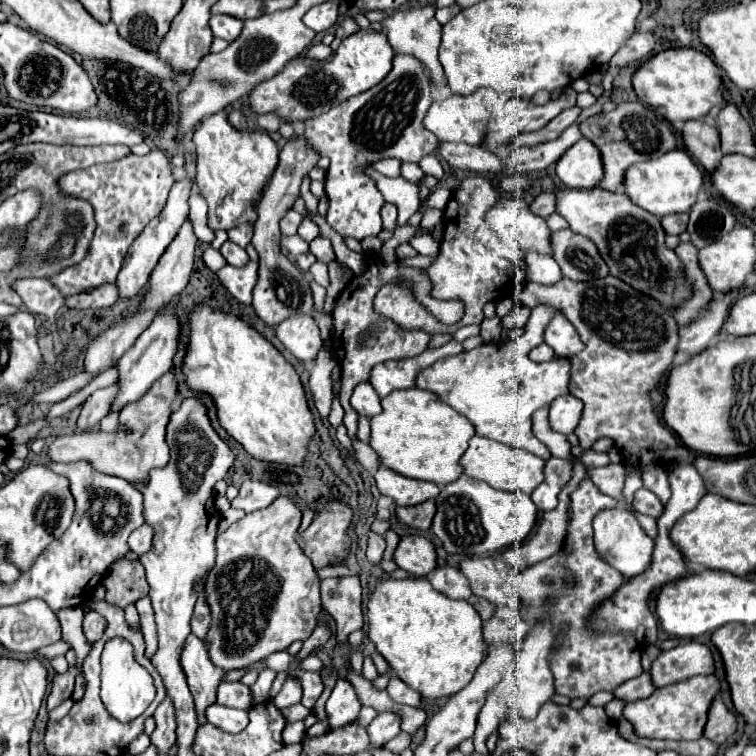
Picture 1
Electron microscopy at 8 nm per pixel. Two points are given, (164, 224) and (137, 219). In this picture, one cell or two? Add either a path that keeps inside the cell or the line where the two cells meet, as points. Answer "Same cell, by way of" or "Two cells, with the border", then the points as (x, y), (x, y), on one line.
Two cells, with the border (125, 257), (132, 242), (135, 242), (137, 237), (144, 231), (144, 228), (156, 216), (159, 216), (160, 212), (164, 211), (173, 186)

